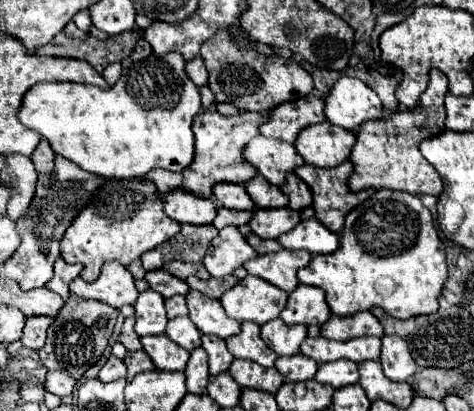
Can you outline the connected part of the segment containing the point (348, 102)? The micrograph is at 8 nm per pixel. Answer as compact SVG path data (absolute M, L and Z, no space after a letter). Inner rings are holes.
M342 76L324 98L324 114L334 126L354 130L362 122L380 118L382 102L362 80Z

